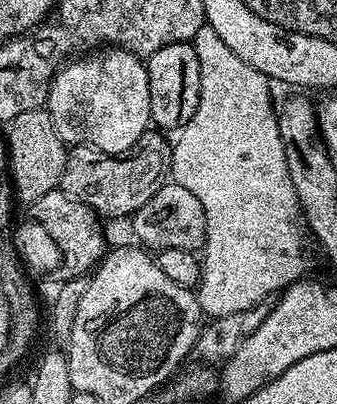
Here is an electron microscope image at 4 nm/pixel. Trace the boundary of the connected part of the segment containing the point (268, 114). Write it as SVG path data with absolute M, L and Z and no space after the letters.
M210 27L200 28L190 43L192 49L198 54L200 63L200 97L198 110L194 110L194 118L190 118L190 122L186 122L186 126L175 133L176 144L174 140L170 148L170 176L178 186L186 186L186 190L190 190L190 194L194 194L198 202L202 202L202 210L206 214L206 238L200 261L200 282L194 291L196 301L200 303L201 313L205 317L215 318L226 314L242 314L242 310L250 310L254 306L265 303L269 299L267 296L275 297L301 279L308 268L308 252L304 249L306 228L302 223L302 209L296 200L294 182L290 182L290 170L286 166L286 150L282 150L282 138L276 121L278 108L275 103L272 105L268 77L254 70L254 66L242 62L242 58L238 58L238 54L234 54L234 50L230 50L230 46L226 46L226 42L222 42L222 38L218 38L218 34L214 34L214 30Z

